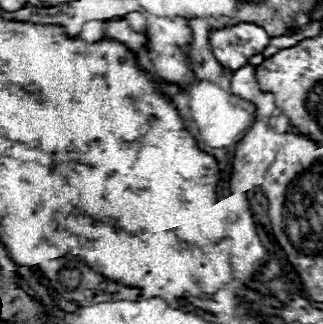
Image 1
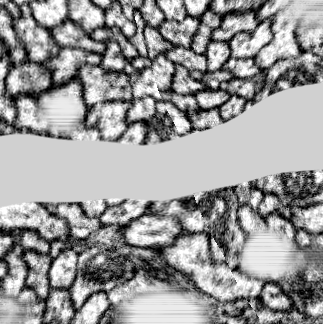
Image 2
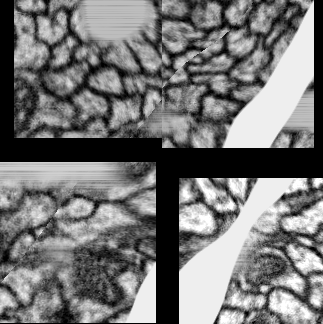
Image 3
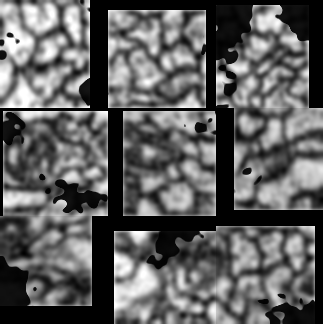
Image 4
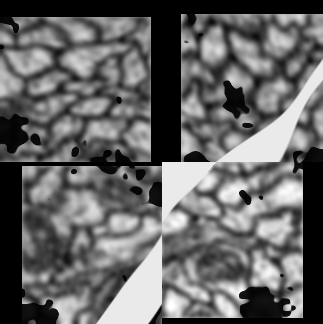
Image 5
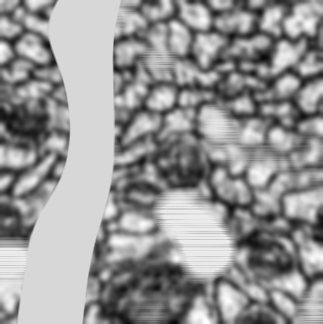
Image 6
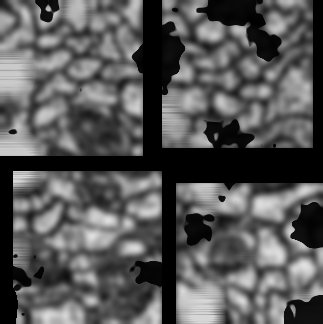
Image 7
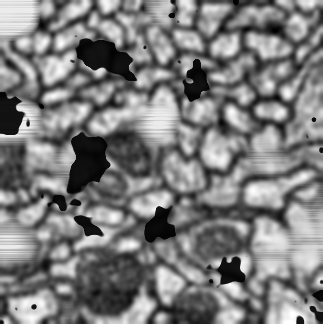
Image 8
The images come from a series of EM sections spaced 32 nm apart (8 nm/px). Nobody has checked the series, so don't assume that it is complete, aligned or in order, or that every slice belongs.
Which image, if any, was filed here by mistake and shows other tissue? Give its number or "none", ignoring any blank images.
1

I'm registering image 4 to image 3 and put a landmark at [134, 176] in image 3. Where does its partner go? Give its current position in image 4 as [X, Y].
[158, 169]

